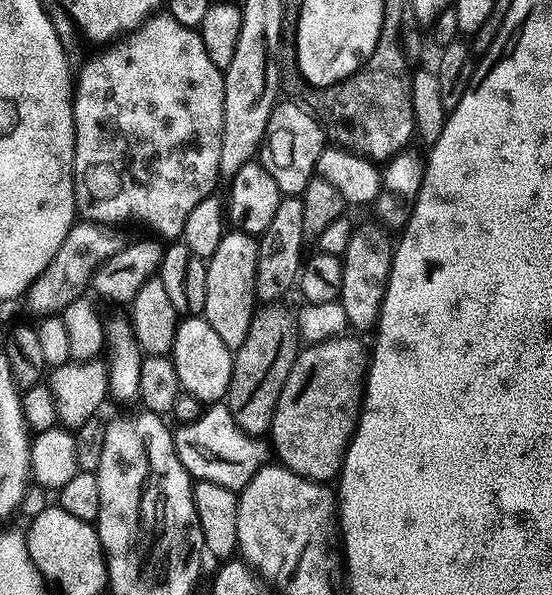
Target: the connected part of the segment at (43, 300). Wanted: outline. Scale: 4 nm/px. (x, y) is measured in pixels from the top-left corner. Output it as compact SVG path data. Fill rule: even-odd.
M79 220L68 231L64 243L60 243L60 251L44 267L44 271L30 285L25 294L24 301L27 301L38 315L58 315L68 307L77 297L83 296L87 292L90 276L94 274L94 269L116 251L123 249L128 243L128 237L121 233L119 226L114 223L103 223L100 221Z

